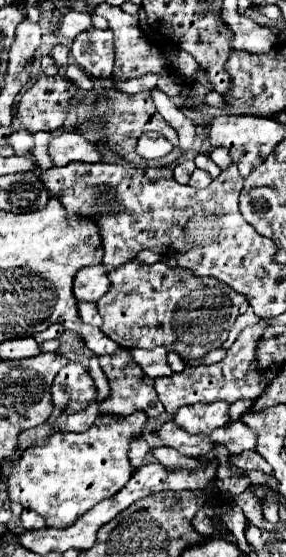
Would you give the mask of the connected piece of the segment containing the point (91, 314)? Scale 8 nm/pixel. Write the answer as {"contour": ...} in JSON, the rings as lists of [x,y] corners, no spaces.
{"contour":[[[77,303],[77,307],[79,307],[79,317],[83,319],[83,323],[89,323],[89,325],[97,325],[97,327],[101,327],[103,319],[101,319],[101,315],[99,315],[95,303]]]}

